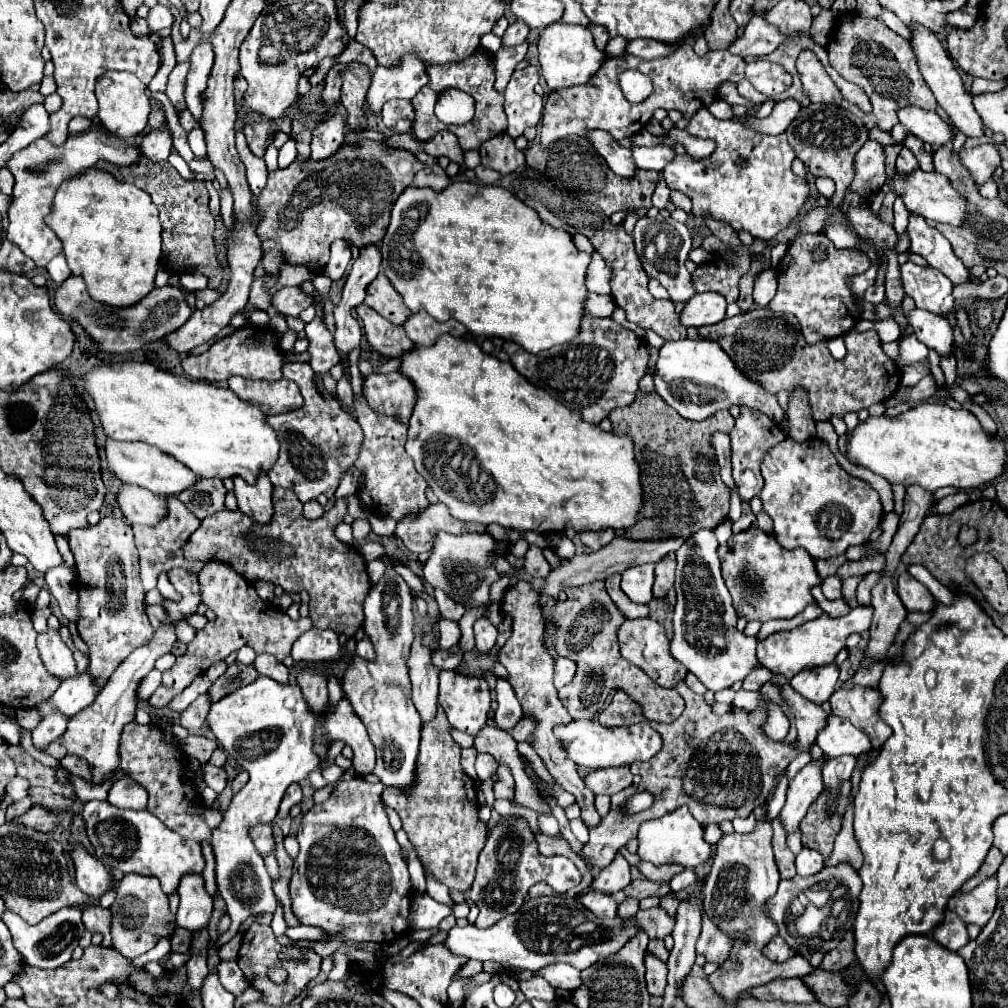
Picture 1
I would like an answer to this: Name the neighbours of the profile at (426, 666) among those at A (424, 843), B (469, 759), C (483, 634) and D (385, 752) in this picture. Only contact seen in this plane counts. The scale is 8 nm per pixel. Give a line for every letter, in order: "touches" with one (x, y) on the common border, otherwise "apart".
A: touches (433, 717)
B: apart
C: apart
D: touches (409, 677)

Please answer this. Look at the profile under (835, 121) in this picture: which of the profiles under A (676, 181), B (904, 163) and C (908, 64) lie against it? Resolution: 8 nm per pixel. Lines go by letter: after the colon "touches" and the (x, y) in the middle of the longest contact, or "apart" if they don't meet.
A: touches (790, 144)
B: apart
C: touches (863, 121)

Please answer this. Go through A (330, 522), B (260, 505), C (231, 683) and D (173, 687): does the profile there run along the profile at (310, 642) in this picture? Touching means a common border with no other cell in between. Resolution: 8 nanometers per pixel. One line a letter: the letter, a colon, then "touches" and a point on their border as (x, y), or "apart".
A: touches (326, 628)
B: apart
C: apart
D: touches (296, 639)

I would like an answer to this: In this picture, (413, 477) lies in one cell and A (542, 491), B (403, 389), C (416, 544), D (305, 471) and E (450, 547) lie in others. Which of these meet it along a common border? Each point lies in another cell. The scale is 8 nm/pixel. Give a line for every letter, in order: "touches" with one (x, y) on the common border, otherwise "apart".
A: touches (412, 458)
B: touches (380, 414)
C: touches (416, 516)
D: touches (361, 438)
E: apart

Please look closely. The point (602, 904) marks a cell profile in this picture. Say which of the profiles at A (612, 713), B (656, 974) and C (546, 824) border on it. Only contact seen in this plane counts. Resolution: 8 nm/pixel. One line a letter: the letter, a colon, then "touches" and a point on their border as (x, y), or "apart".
A: apart
B: apart
C: apart

